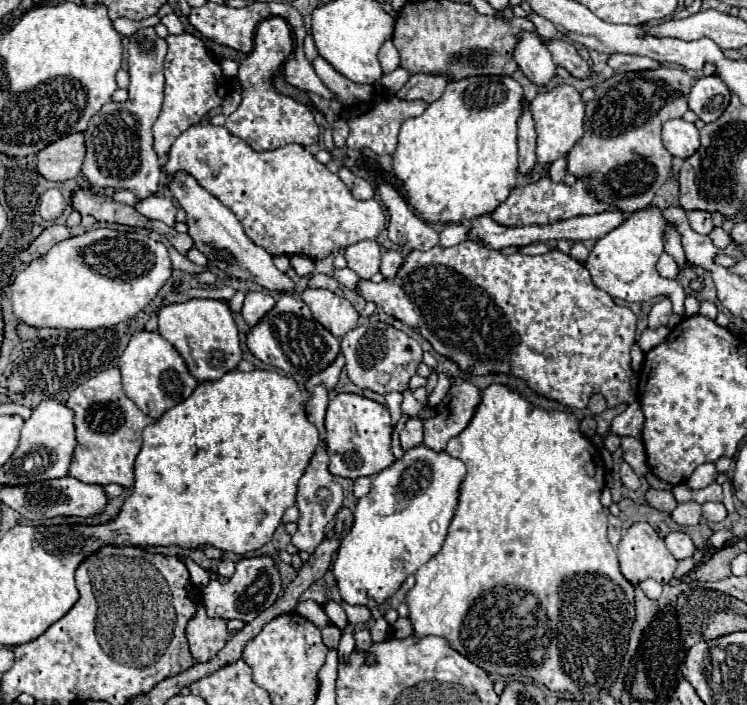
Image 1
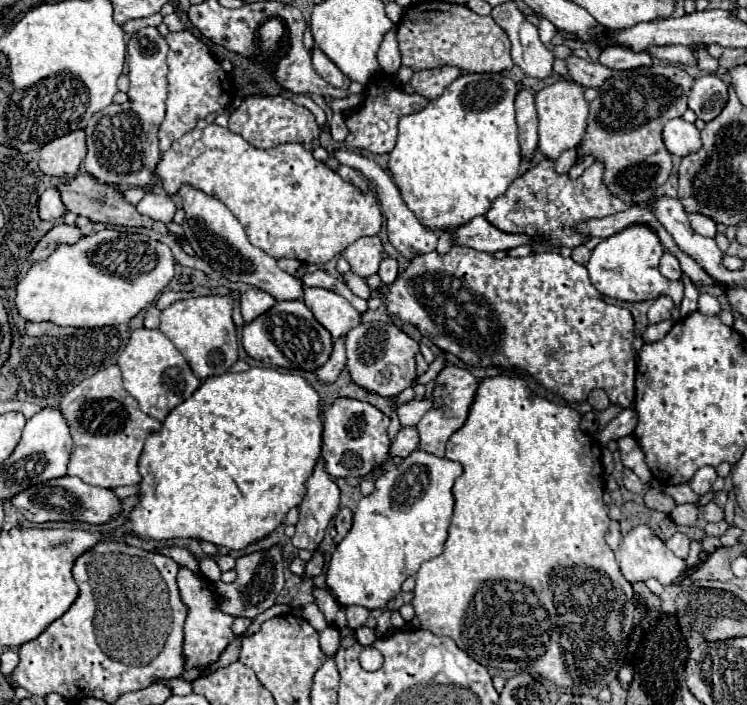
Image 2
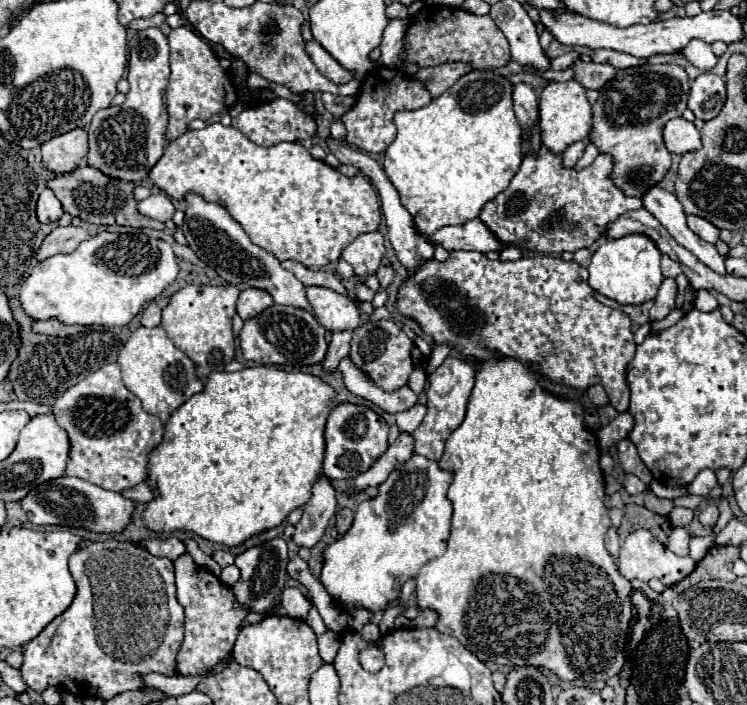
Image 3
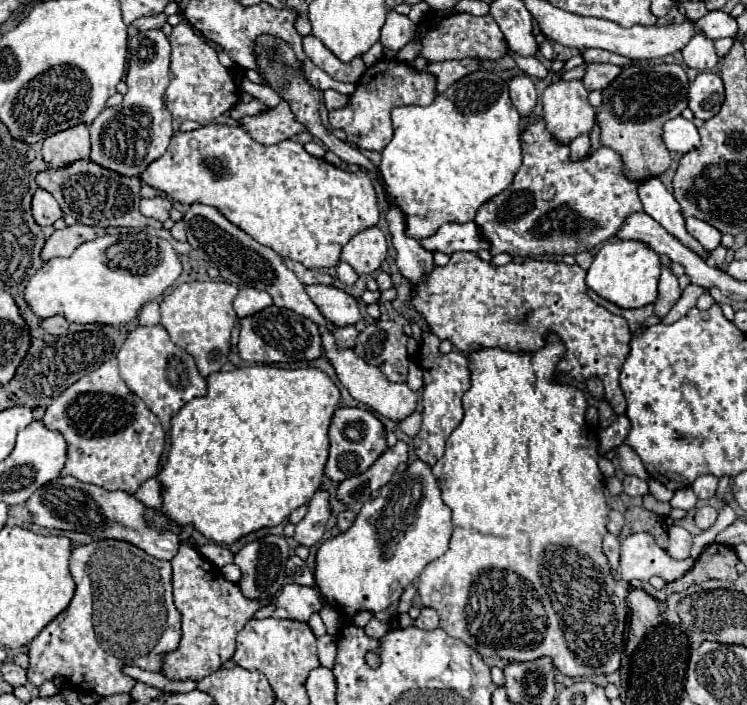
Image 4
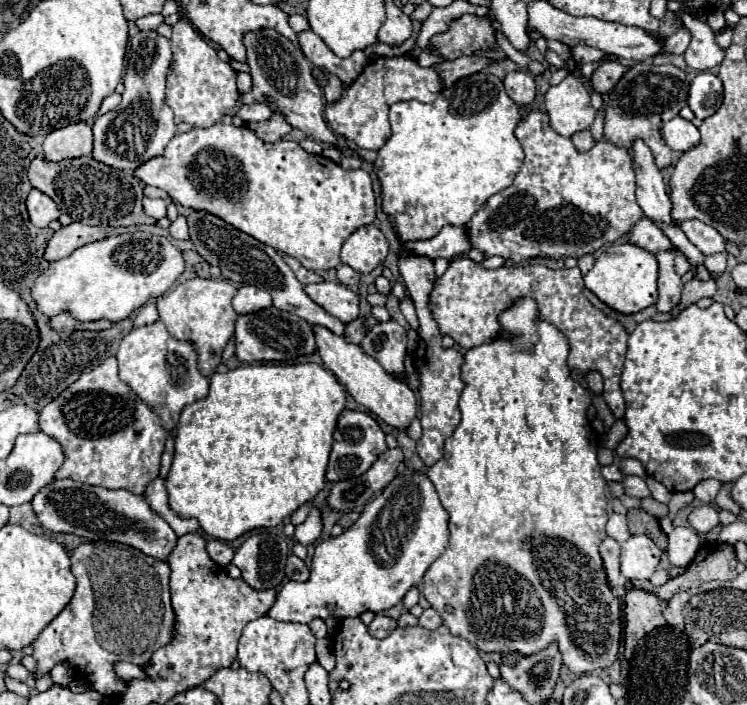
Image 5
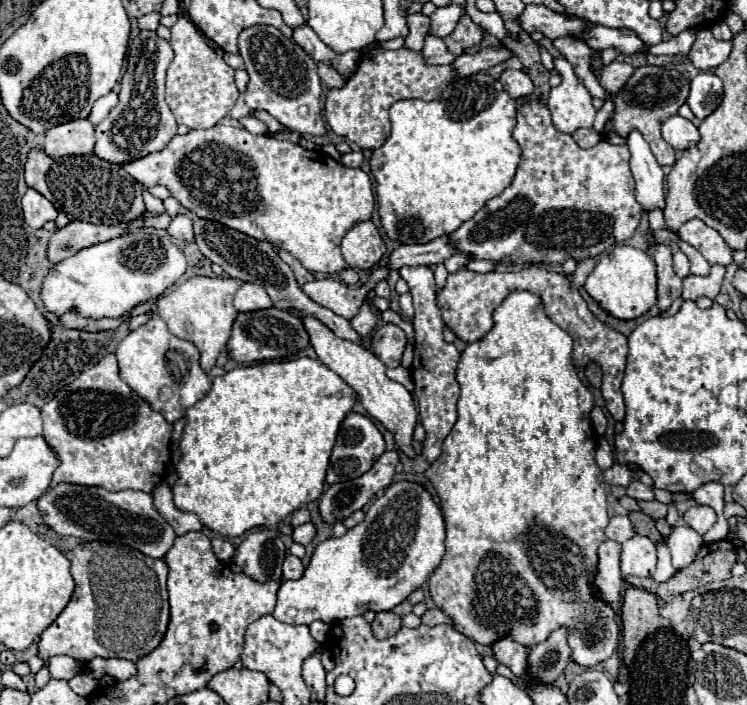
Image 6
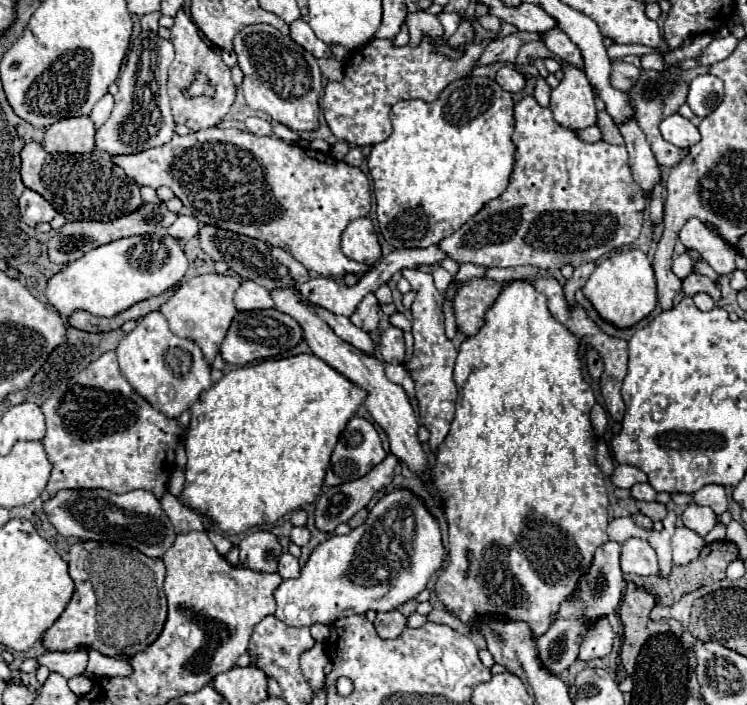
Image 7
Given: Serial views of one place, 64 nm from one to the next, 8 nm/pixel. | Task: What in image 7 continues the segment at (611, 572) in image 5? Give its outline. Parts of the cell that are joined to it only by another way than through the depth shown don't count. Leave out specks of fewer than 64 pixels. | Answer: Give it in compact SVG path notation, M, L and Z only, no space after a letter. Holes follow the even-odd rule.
M606 542L596 550L594 562L592 562L590 570L586 572L586 576L580 578L578 592L570 598L570 602L562 604L558 618L554 620L550 630L538 638L540 662L544 664L544 668L548 668L548 672L560 674L576 660L578 648L580 648L582 636L588 630L588 624L600 616L612 616L618 610L624 586L626 586L626 582L624 582L622 570L620 570L620 544Z

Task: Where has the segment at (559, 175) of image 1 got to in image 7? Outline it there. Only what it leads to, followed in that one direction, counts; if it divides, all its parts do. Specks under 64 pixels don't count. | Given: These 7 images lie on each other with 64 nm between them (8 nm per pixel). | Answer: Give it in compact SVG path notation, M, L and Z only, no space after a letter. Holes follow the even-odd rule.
M588 126L588 128L584 128L584 130L578 130L578 132L576 132L576 136L578 136L580 140L588 142L588 144L602 140L602 132L600 132L600 128L598 128L598 126Z

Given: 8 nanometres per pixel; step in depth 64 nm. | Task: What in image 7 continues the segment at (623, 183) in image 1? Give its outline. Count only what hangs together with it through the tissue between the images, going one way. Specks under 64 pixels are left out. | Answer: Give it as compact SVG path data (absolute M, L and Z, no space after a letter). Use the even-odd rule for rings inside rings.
M642 70L640 80L636 80L636 84L628 90L628 98L634 106L634 120L646 134L646 140L660 166L670 166L670 168L676 166L682 160L682 150L662 138L662 134L658 130L658 116L662 116L662 112L678 112L678 108L686 102L686 96L688 96L688 84L680 78L680 74L676 74L672 70L662 70L662 72Z

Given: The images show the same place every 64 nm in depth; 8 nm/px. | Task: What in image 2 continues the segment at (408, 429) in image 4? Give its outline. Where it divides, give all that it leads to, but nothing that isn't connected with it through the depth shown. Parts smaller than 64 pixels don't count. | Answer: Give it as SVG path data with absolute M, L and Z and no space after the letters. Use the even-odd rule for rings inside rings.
M432 398L404 402L404 404L398 408L400 424L402 424L402 426L416 426L416 424L420 422L420 418L422 418L430 408L432 408Z

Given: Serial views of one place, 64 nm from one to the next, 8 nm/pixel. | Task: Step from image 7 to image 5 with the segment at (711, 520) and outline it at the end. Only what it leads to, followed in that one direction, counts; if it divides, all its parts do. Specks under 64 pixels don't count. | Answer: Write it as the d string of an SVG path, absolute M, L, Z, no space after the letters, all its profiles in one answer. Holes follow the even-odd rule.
M710 504L698 506L692 510L692 514L688 516L690 524L696 528L698 534L706 534L710 532L714 526L718 526L718 510L712 508Z

